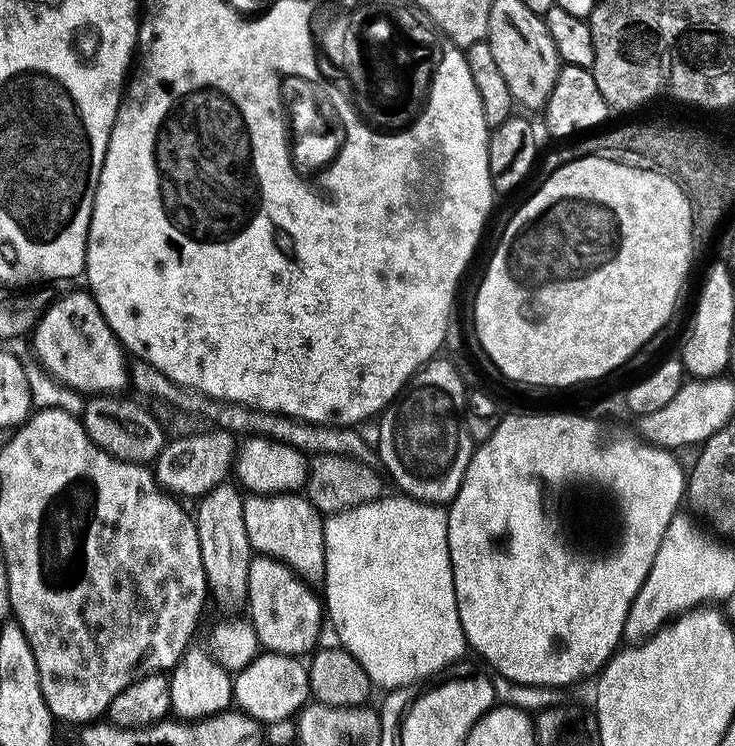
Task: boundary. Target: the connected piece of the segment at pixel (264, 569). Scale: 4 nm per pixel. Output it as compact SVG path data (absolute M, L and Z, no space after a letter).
M253 555L246 608L252 611L250 619L264 652L304 658L321 643L320 623L323 620L325 623L326 612L320 609L320 600L312 592L315 592L313 585L306 583L282 562L269 556Z

